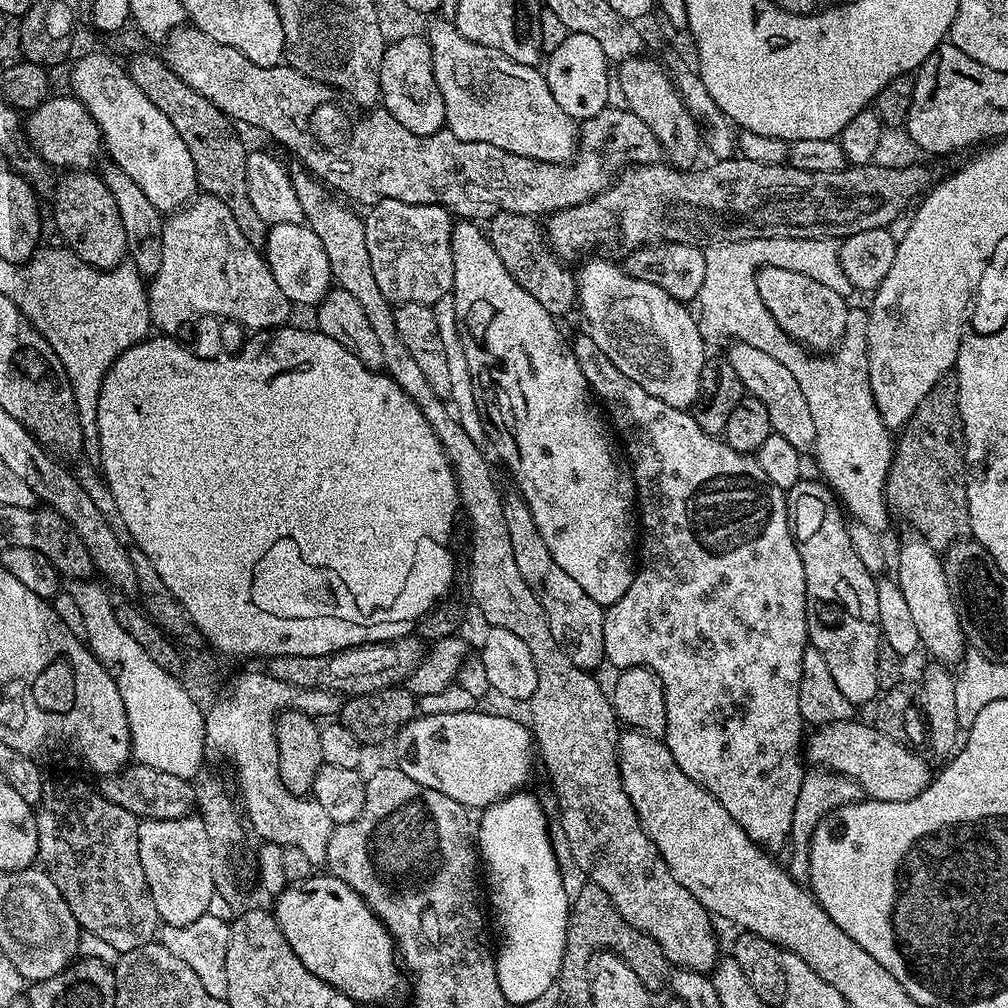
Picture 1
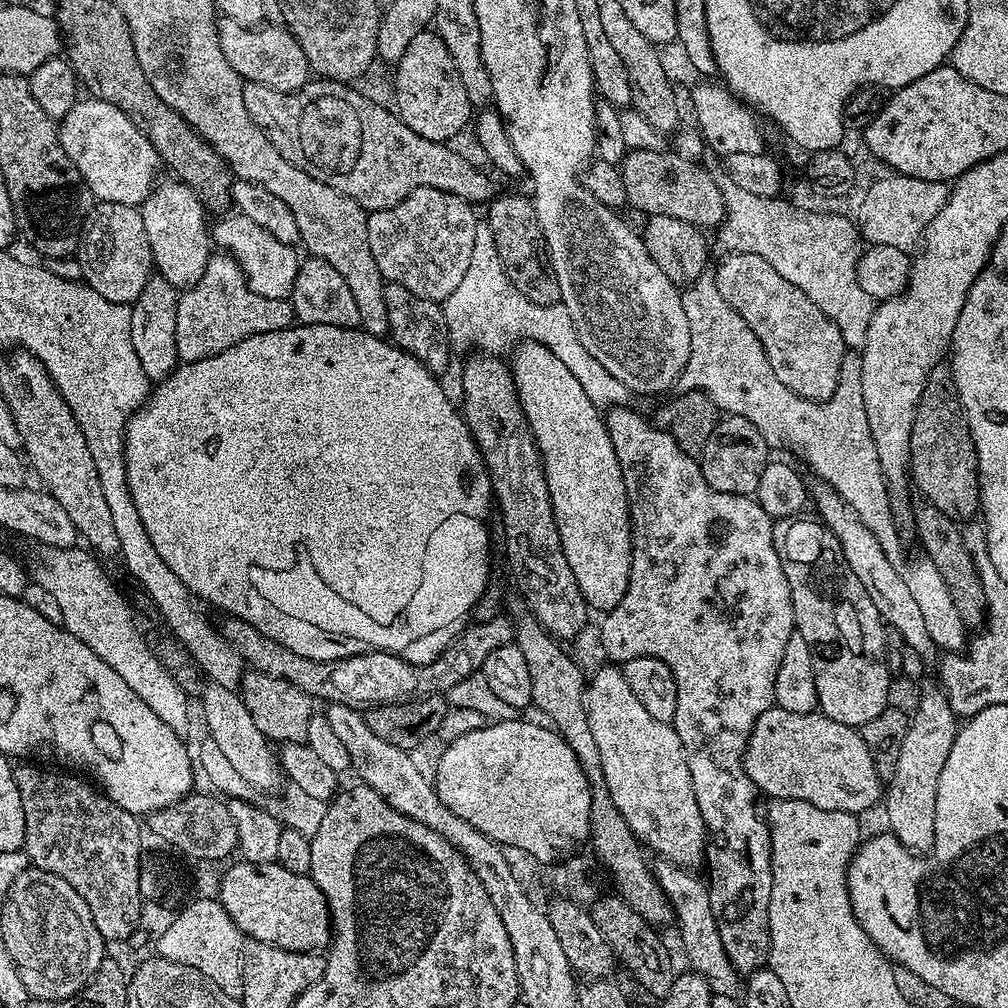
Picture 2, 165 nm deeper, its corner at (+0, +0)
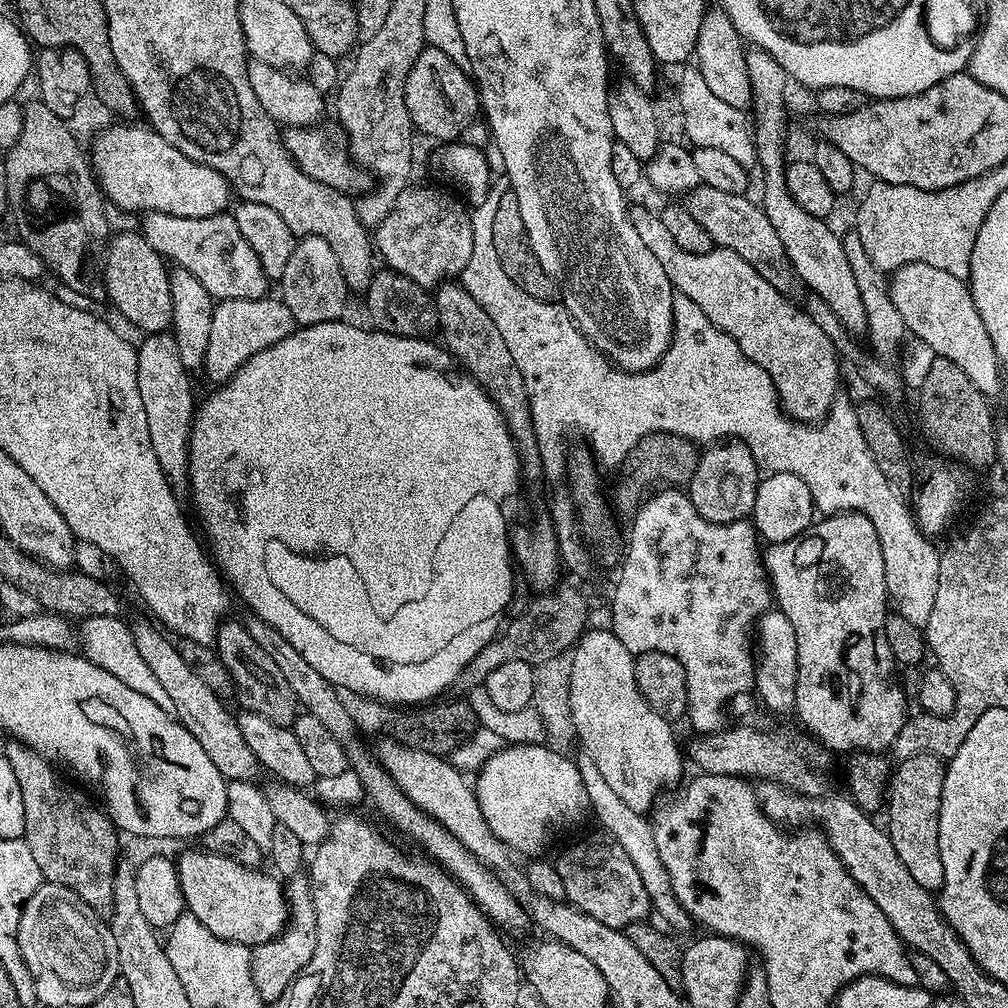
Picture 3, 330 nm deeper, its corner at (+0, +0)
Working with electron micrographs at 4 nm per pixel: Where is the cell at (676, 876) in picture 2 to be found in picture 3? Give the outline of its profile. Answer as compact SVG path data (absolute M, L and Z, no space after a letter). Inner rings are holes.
M580 750L577 753L574 756L576 769L578 774L582 774L582 786L586 786L586 798L591 811L594 816L596 812L597 818L603 825L601 826L603 831L612 836L622 846L626 855L629 856L630 861L636 867L646 892L648 892L655 915L658 914L676 930L688 929L689 926L692 926L691 918L671 891L669 876L658 854L651 823L641 813L631 810L630 806L618 797L618 793L606 783L606 778L600 773L598 766L594 766L594 758L589 752Z

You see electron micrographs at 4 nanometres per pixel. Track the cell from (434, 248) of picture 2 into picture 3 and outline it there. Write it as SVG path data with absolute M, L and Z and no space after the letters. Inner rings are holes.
M405 187L400 197L394 202L390 214L374 229L374 248L379 259L384 260L389 269L406 278L410 278L418 286L429 290L459 277L463 273L466 262L470 262L470 253L474 250L474 230L472 214L463 199L455 200L448 192L439 192L436 188Z

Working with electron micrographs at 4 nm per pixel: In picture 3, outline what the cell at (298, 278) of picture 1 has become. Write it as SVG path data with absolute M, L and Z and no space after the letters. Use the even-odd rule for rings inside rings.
M149 212L143 217L144 228L142 234L150 246L162 257L170 258L173 265L190 270L206 286L213 301L222 300L263 300L269 295L270 281L267 274L262 270L262 262L258 262L258 254L250 247L250 242L242 238L238 230L238 222L235 215L221 214L219 216L207 216L206 218L182 218L171 216L161 212Z

